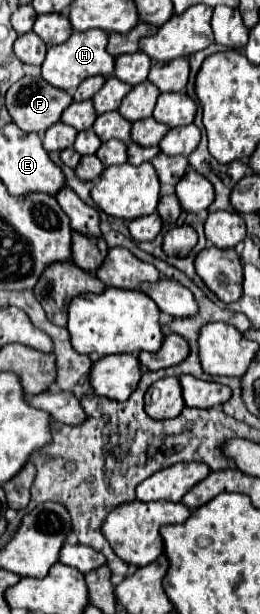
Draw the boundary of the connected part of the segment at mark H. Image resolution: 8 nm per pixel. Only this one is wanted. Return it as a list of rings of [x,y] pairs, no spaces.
[[[87,30],[87,32],[73,32],[71,38],[63,44],[51,46],[47,50],[47,58],[43,62],[43,80],[55,88],[75,90],[85,78],[89,76],[111,76],[115,58],[107,54],[107,34],[103,30]]]

